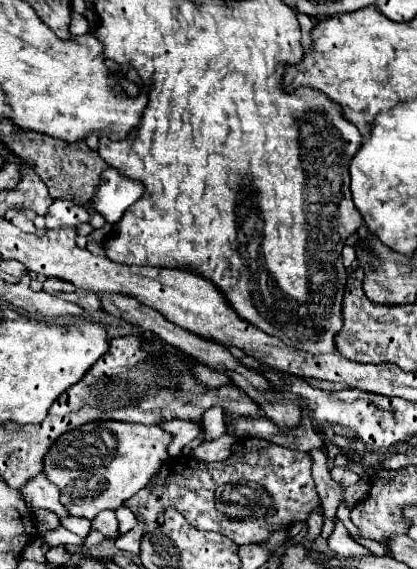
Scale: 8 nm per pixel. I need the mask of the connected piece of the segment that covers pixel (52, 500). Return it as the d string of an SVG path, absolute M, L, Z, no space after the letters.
M33 477L29 479L29 483L25 483L25 487L21 487L23 499L27 503L27 507L31 509L49 509L53 513L57 513L59 517L67 517L65 507L59 501L59 491L57 487L47 479L47 477Z

